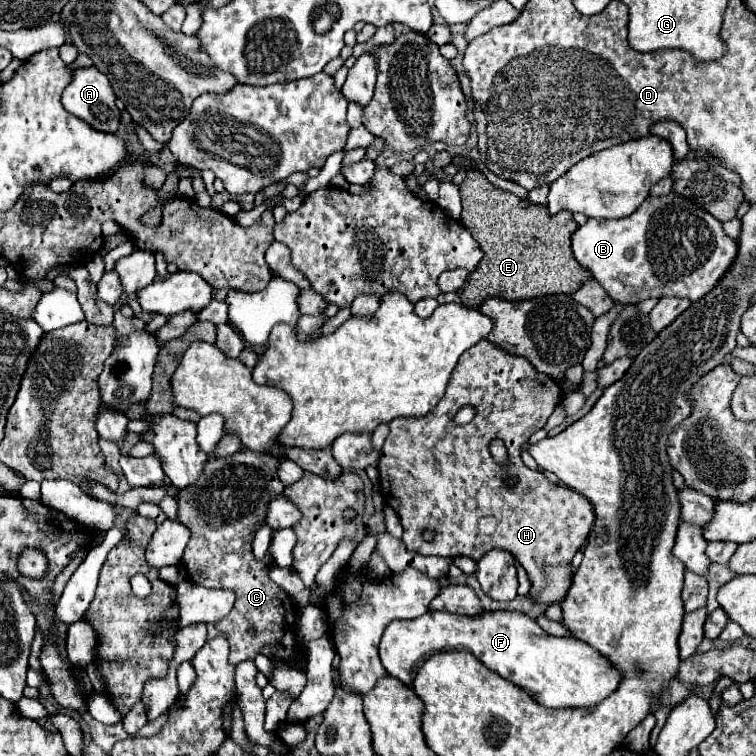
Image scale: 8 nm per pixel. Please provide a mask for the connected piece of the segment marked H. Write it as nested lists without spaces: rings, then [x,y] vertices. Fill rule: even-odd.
[[[482,340],[462,354],[462,360],[458,360],[450,376],[450,384],[436,408],[432,408],[418,420],[410,420],[408,416],[392,420],[390,434],[382,446],[382,456],[378,462],[380,494],[402,522],[402,540],[406,548],[424,556],[468,556],[472,560],[480,560],[480,556],[484,556],[492,548],[502,548],[516,556],[516,560],[524,566],[530,580],[528,598],[542,604],[560,604],[566,598],[572,580],[570,562],[592,530],[594,510],[582,494],[560,484],[550,484],[542,472],[526,468],[520,458],[524,442],[528,442],[528,438],[536,430],[544,428],[558,402],[560,388],[554,378],[540,374],[522,356],[508,354],[502,348],[496,348],[492,342]],[[462,406],[472,406],[476,410],[472,422],[466,426],[458,426],[454,422],[454,416]],[[494,438],[506,444],[508,464],[494,462],[490,454],[490,442]],[[506,474],[516,474],[518,488],[510,490],[504,484]],[[486,516],[496,520],[496,528],[492,534],[480,532],[480,520]],[[424,528],[436,530],[432,542],[426,542],[422,538]]]

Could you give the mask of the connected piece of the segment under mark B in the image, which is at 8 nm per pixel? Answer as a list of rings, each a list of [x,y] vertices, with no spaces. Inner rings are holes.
[[[670,192],[666,196],[648,196],[628,218],[588,218],[588,222],[578,226],[578,230],[572,234],[572,250],[576,260],[592,272],[614,302],[638,304],[642,300],[662,296],[680,296],[696,302],[716,288],[718,280],[728,272],[730,264],[738,256],[738,242],[726,236],[722,222],[718,222],[712,214],[698,208],[678,192]]]

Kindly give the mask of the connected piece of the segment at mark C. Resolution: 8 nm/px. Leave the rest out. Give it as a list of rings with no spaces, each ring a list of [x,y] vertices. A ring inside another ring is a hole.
[[[240,450],[226,458],[208,458],[204,464],[204,474],[190,486],[182,488],[176,494],[178,500],[178,522],[184,524],[190,530],[190,542],[182,556],[182,568],[186,570],[190,582],[202,584],[204,588],[228,588],[236,594],[236,602],[230,614],[226,614],[218,624],[214,624],[230,642],[230,664],[236,666],[242,660],[254,660],[258,654],[264,654],[268,660],[282,660],[290,664],[292,668],[304,670],[306,668],[306,652],[302,644],[298,644],[296,636],[296,620],[294,620],[294,602],[290,602],[290,596],[270,580],[270,568],[274,564],[274,558],[270,552],[262,560],[256,560],[252,554],[252,534],[260,530],[260,526],[266,522],[268,504],[282,494],[284,486],[276,474],[278,460],[266,452],[250,452]]]

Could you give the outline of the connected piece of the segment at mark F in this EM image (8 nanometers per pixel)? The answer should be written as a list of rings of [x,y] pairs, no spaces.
[[[426,612],[414,620],[394,620],[382,634],[380,660],[386,672],[410,686],[418,666],[442,650],[466,650],[474,654],[488,670],[526,690],[546,708],[590,708],[596,706],[608,690],[616,690],[622,674],[590,644],[578,638],[556,638],[546,634],[536,620],[522,612],[484,612],[476,618]]]

